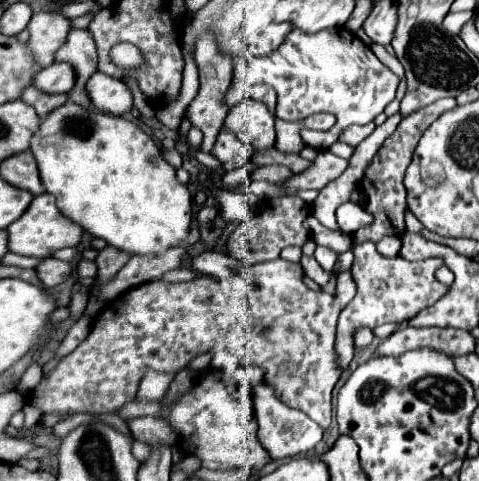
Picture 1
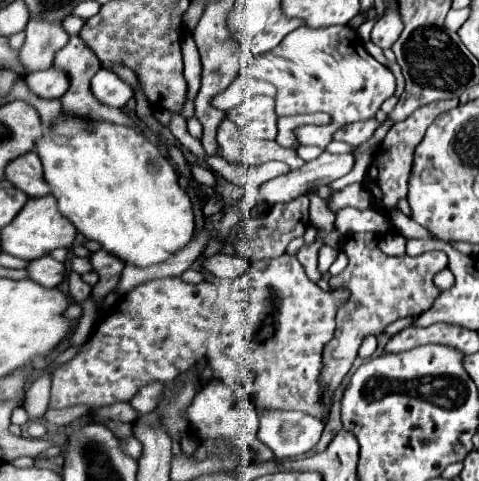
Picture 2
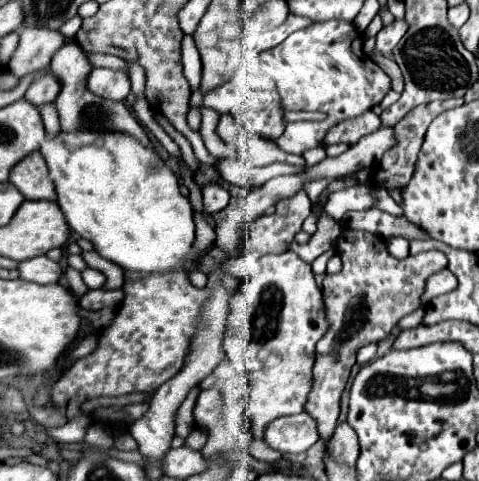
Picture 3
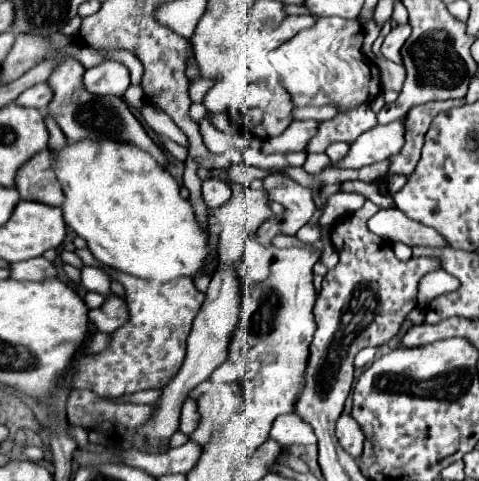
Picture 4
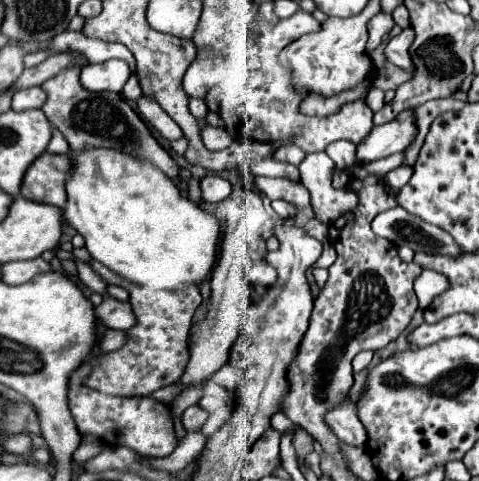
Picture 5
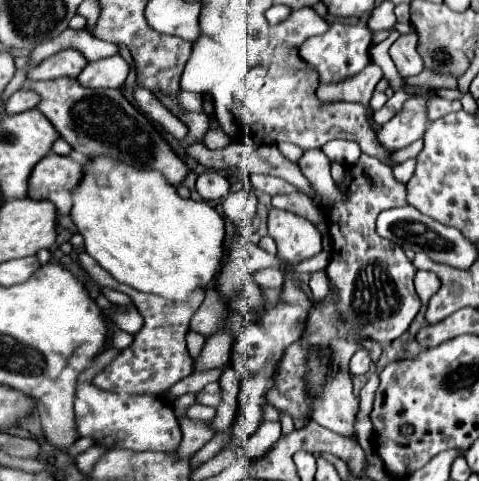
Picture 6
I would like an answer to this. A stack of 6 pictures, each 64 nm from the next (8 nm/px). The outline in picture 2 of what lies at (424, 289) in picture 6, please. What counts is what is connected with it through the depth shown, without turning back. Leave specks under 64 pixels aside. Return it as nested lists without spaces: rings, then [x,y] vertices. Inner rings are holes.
[[[444,268],[442,272],[438,272],[436,276],[434,276],[434,284],[436,284],[436,288],[438,290],[448,290],[448,288],[452,288],[454,286],[454,276],[452,276],[452,272],[448,270],[448,268]]]

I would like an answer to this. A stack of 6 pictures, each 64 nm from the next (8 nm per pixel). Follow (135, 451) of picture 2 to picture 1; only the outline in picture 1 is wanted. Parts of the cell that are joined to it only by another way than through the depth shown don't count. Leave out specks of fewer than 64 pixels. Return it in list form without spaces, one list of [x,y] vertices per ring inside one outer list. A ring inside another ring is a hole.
[[[133,439],[132,454],[139,462],[142,463],[147,460],[151,449],[149,445]]]

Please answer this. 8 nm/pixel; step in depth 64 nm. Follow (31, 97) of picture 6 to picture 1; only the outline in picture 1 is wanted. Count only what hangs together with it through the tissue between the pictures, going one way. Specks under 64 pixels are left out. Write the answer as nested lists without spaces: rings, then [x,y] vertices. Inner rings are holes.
[[[54,62],[52,66],[40,70],[32,78],[32,86],[46,94],[68,94],[72,90],[74,80],[76,80],[76,74],[72,72],[70,64]]]

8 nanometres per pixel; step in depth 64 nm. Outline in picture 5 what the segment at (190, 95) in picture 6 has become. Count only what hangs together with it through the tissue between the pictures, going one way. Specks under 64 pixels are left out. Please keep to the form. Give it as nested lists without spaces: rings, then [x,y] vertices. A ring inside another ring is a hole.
[[[190,98],[188,108],[190,108],[190,112],[192,112],[196,118],[204,118],[204,116],[206,116],[206,112],[208,112],[206,102],[204,102],[202,98]]]

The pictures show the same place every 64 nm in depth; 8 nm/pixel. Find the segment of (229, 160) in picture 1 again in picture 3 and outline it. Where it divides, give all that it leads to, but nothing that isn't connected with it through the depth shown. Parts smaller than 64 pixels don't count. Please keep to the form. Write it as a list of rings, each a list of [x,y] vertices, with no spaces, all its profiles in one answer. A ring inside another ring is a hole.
[[[222,114],[220,115],[216,131],[222,136],[222,140],[232,142],[232,140],[236,140],[236,136],[238,136],[237,125],[238,124],[232,120],[230,114]]]

